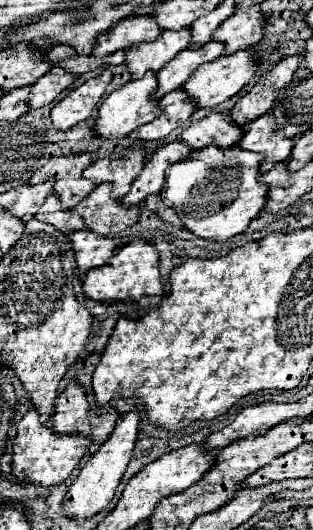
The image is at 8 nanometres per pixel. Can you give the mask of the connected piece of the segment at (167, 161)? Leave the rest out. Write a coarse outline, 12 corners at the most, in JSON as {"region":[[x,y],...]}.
{"region":[[182,141],[160,147],[122,197],[126,207],[160,193],[164,171],[192,155]]}

